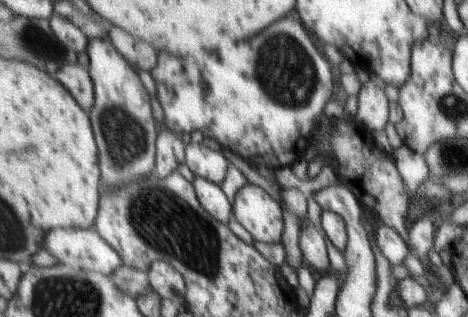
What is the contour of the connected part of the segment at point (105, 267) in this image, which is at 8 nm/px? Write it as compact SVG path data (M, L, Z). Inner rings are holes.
M63 228L51 232L45 240L47 252L58 260L58 264L76 269L95 270L111 276L121 265L123 256L93 229Z

